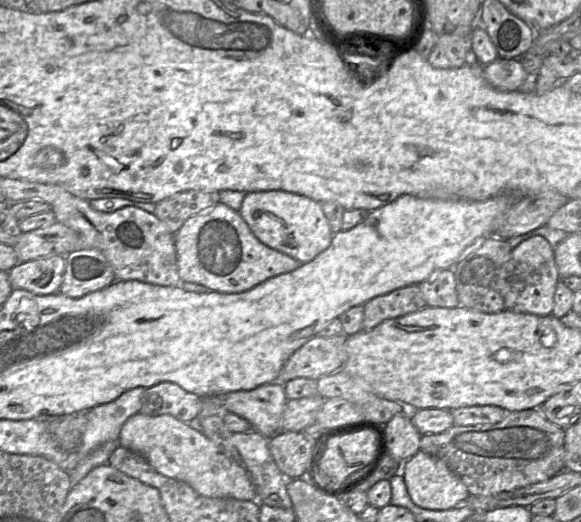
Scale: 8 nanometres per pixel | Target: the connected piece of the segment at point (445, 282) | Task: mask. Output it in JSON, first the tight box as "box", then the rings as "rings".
{"box":[418,269,459,308],"rings":[[[443,269],[418,284],[430,307],[455,308],[459,306],[453,269]]]}

